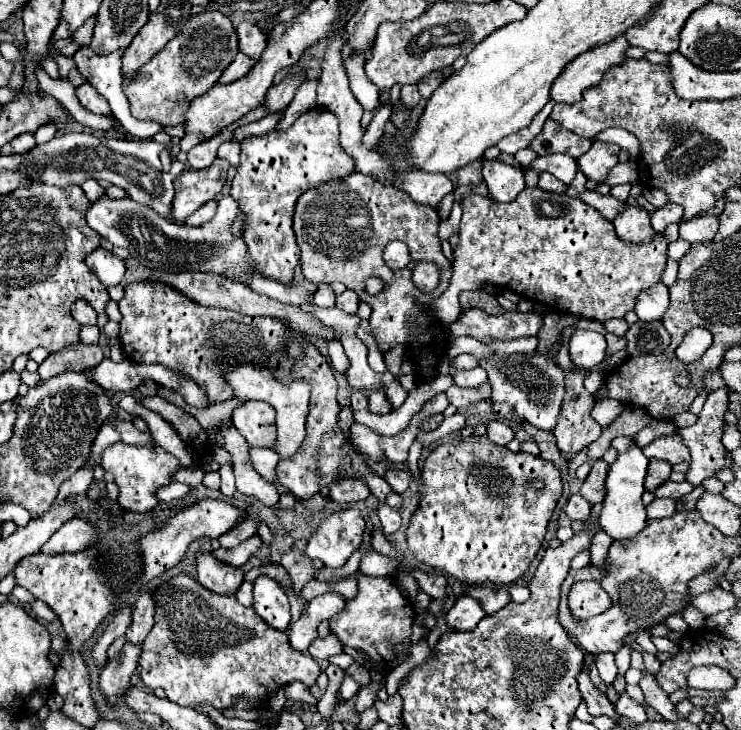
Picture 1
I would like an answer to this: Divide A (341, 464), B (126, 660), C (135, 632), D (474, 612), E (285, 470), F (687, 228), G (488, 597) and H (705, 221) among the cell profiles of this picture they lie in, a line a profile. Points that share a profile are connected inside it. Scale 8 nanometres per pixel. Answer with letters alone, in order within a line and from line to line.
A E
B
C
D
F H
G

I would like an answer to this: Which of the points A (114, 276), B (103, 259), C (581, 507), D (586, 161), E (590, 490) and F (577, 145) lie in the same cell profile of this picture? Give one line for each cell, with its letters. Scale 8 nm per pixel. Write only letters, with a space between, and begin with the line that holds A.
A B
C
D
E
F

